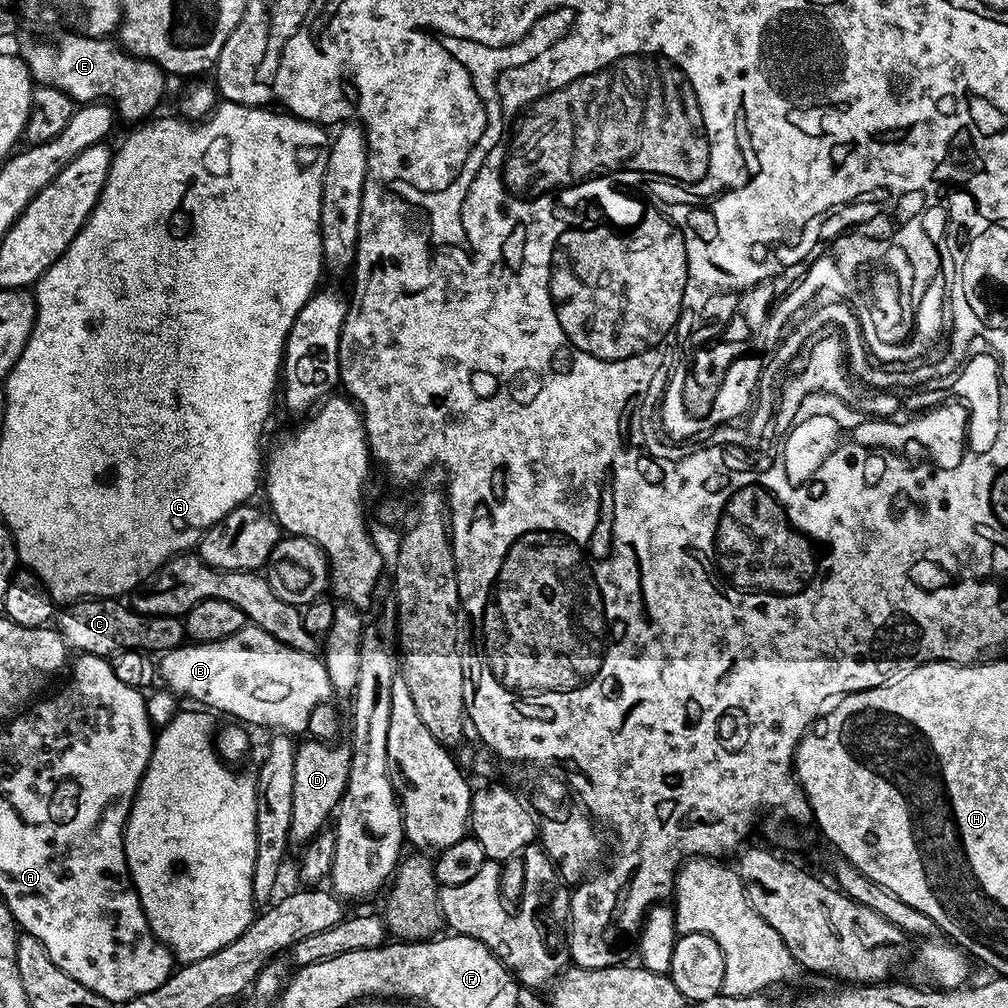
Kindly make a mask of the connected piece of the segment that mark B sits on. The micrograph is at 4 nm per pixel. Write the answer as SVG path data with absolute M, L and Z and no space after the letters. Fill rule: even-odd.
M246 626L238 630L238 634L213 644L188 642L163 653L158 660L158 676L162 684L164 680L163 687L177 698L189 696L192 700L201 700L205 704L201 705L213 713L225 712L233 721L243 722L248 726L257 724L260 728L276 728L272 730L279 730L284 734L307 733L314 706L327 704L334 696L326 666L319 655L294 650L278 642L278 638L266 634L266 630L255 626Z

